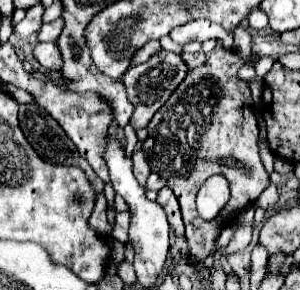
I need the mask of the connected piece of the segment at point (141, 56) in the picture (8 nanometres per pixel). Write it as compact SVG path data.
M149 41L141 51L137 51L135 55L135 59L133 59L133 63L131 65L137 65L137 63L145 63L147 59L151 59L155 53L159 53L163 47L161 47L161 43L159 41Z

